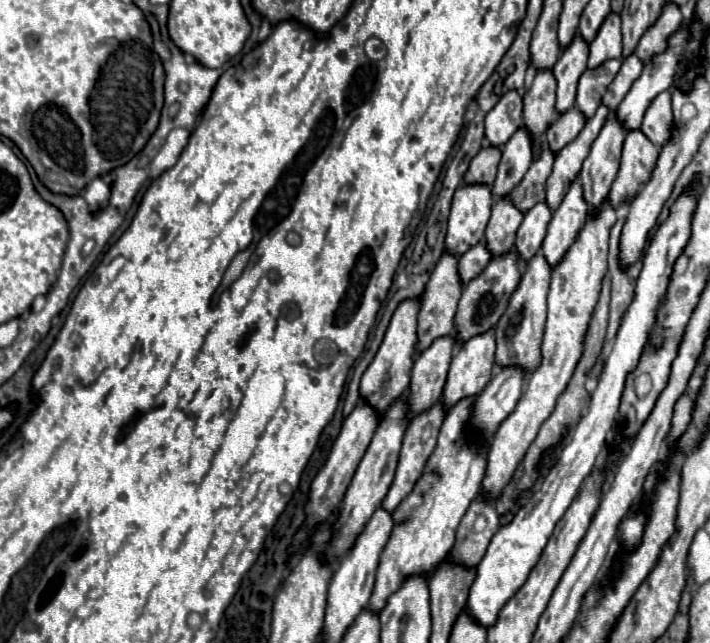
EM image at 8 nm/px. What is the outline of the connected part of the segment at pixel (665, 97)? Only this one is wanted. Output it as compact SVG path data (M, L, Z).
M663 91L659 93L649 109L645 111L641 131L655 143L663 145L663 139L667 139L667 131L671 131L671 93Z

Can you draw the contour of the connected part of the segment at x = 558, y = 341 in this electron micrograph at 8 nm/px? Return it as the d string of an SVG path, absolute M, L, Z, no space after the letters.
M607 197L595 213L591 213L581 227L575 243L567 249L563 259L551 269L551 289L549 289L549 311L547 325L541 343L541 365L529 375L527 387L523 391L523 399L519 399L519 407L499 425L495 431L495 443L491 445L491 459L487 459L487 475L483 479L483 495L497 499L499 491L507 485L513 471L521 463L527 447L535 439L541 423L555 409L555 399L567 387L567 379L571 379L575 371L575 363L583 351L583 335L587 331L587 323L591 319L593 307L597 303L601 291L601 279L607 273L607 243L609 231L615 225L615 209L611 199Z

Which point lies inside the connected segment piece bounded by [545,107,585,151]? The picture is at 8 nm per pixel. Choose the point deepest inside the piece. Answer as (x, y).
(566, 126)

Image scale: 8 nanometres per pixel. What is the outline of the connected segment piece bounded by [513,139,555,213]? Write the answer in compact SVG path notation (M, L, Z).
M543 139L539 145L539 157L531 163L529 171L525 173L523 181L513 189L515 191L515 203L519 203L519 209L525 213L527 207L533 207L539 203L539 199L545 199L545 181L551 173L555 153L551 151L549 143Z

